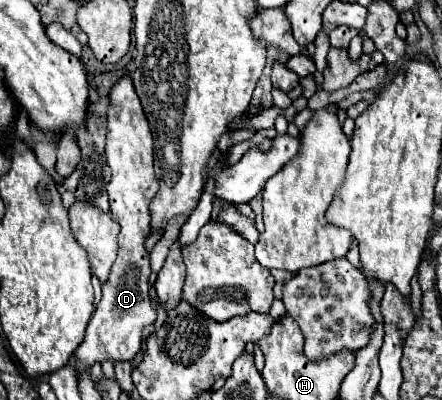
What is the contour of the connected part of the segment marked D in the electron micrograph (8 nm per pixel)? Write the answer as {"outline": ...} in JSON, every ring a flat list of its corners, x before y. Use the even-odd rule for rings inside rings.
{"outline":[[131,72,121,76,109,94,109,128,107,128,107,142,105,142,105,158,111,168,111,182,107,186,111,214,115,222,121,226,119,232,119,256,111,268,107,282,103,284,103,298,97,304,85,340,77,346,75,358,71,364,79,370,79,362,91,366,93,362,101,362,105,358,111,360,133,360,133,356,141,348,141,334,145,326,151,326,157,318,151,300,147,296,147,280,151,274,149,268,149,254,143,246,145,238,149,236,149,204,159,190,157,176,153,172,153,136,147,116,143,112,141,100,133,88]]}

